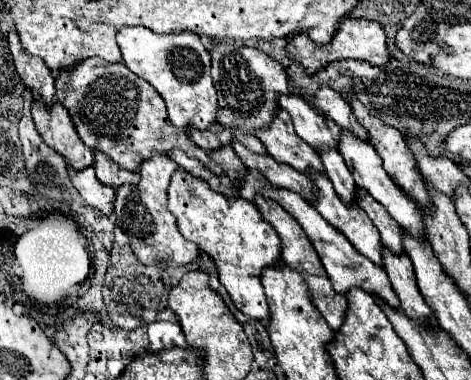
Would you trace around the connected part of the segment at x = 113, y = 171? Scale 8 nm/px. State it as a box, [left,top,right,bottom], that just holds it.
[94,151,140,187]

